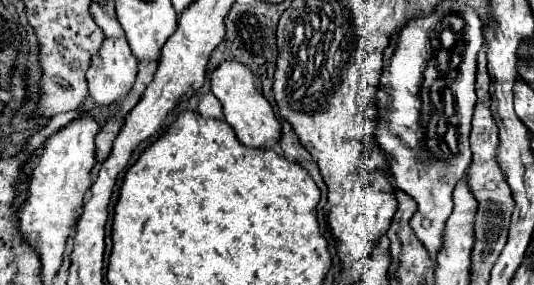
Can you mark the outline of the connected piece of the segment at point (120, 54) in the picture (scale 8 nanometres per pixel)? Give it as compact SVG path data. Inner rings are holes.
M104 39L102 49L92 59L86 73L90 97L98 107L114 105L120 97L132 91L136 81L138 61L126 39Z

